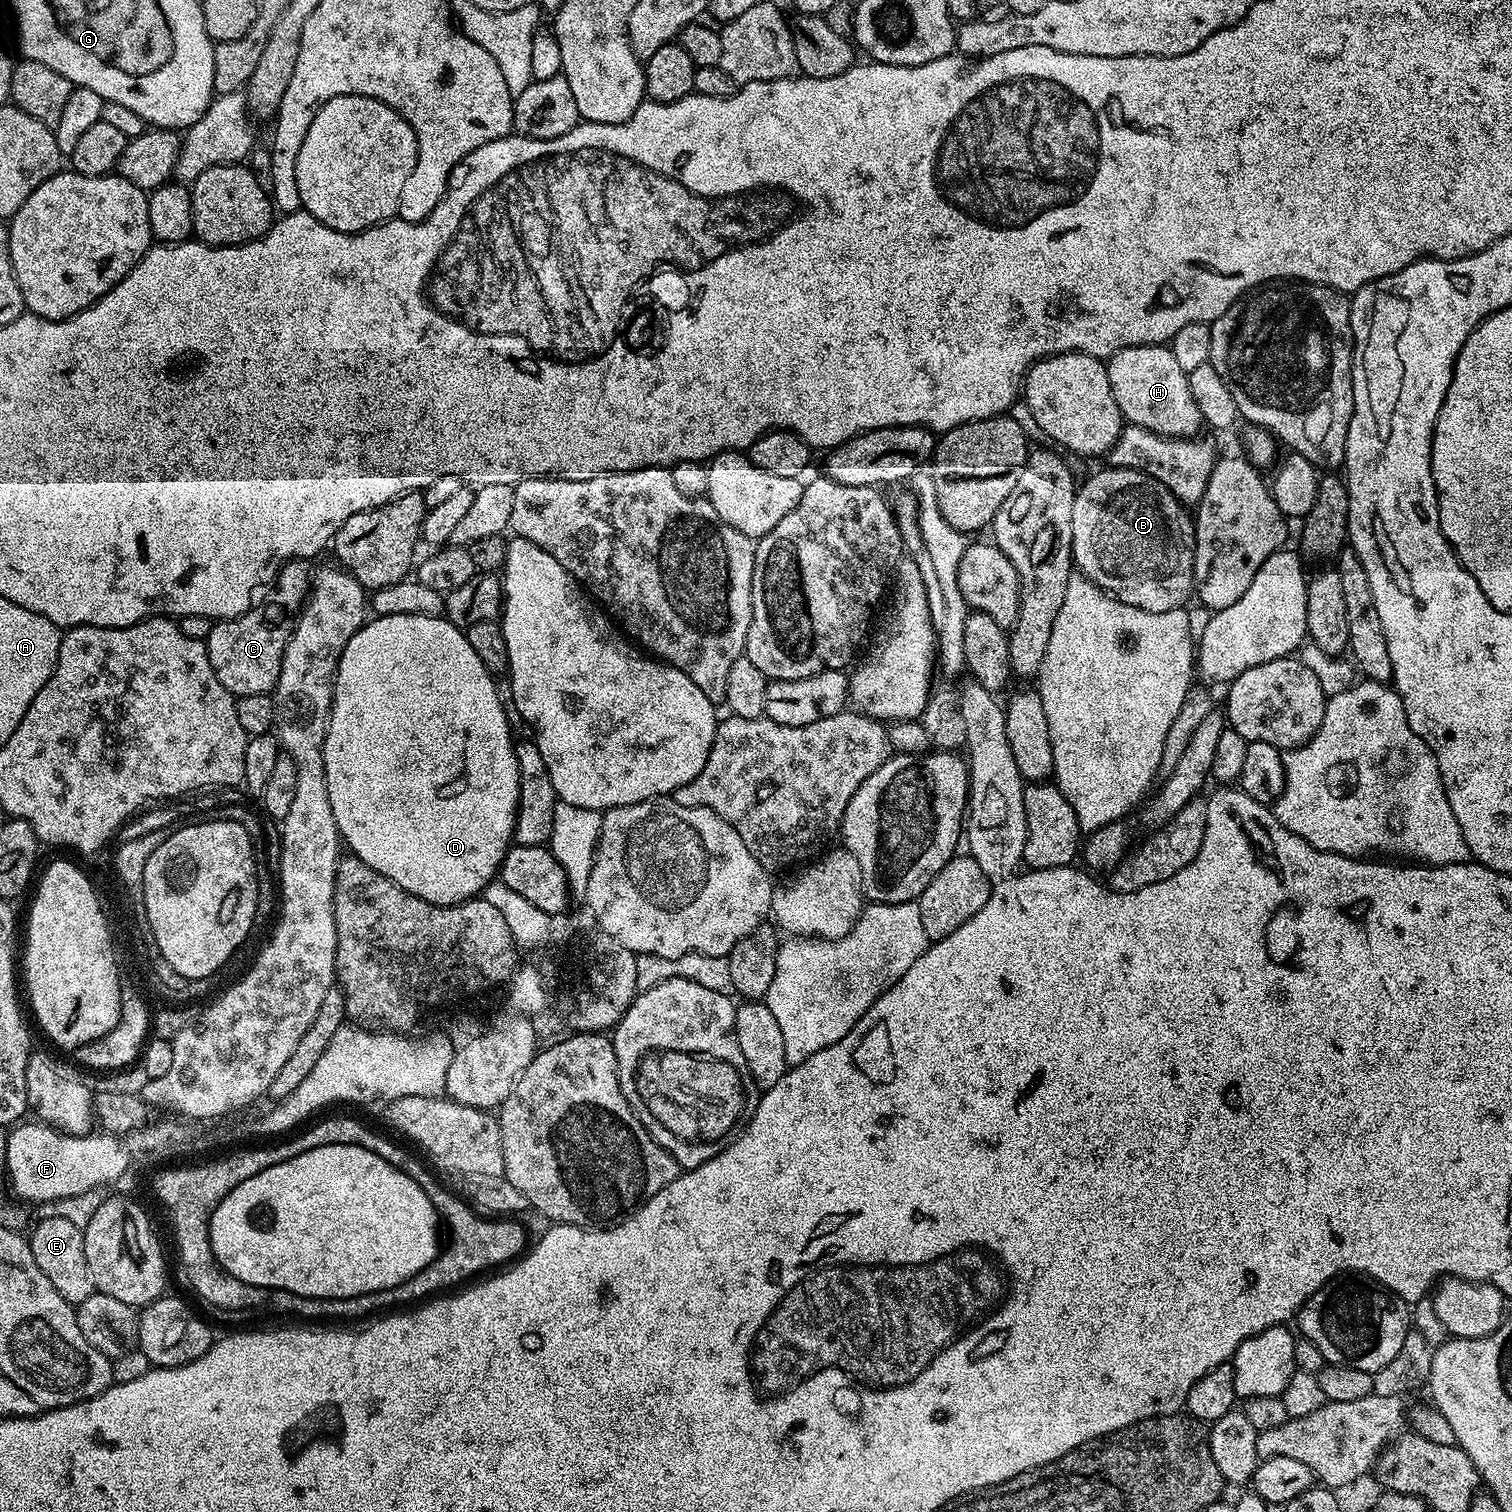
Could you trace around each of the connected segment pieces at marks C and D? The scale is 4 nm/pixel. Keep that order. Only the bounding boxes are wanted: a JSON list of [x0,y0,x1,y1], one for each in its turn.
[[206,560,310,696],[324,614,518,904]]

